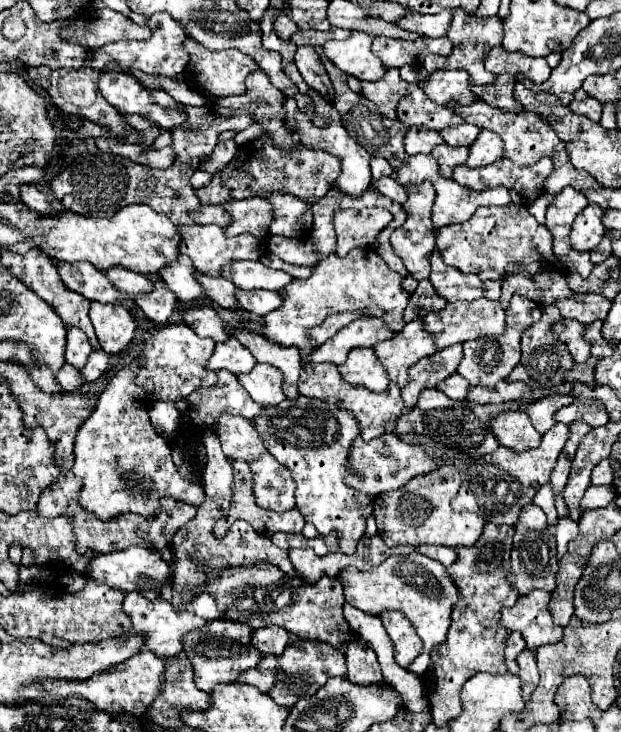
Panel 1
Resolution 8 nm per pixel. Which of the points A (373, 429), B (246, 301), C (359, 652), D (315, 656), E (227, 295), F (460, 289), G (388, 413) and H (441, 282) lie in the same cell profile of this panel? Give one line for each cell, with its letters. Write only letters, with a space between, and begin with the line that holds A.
A G
B
C
D
E
F H

